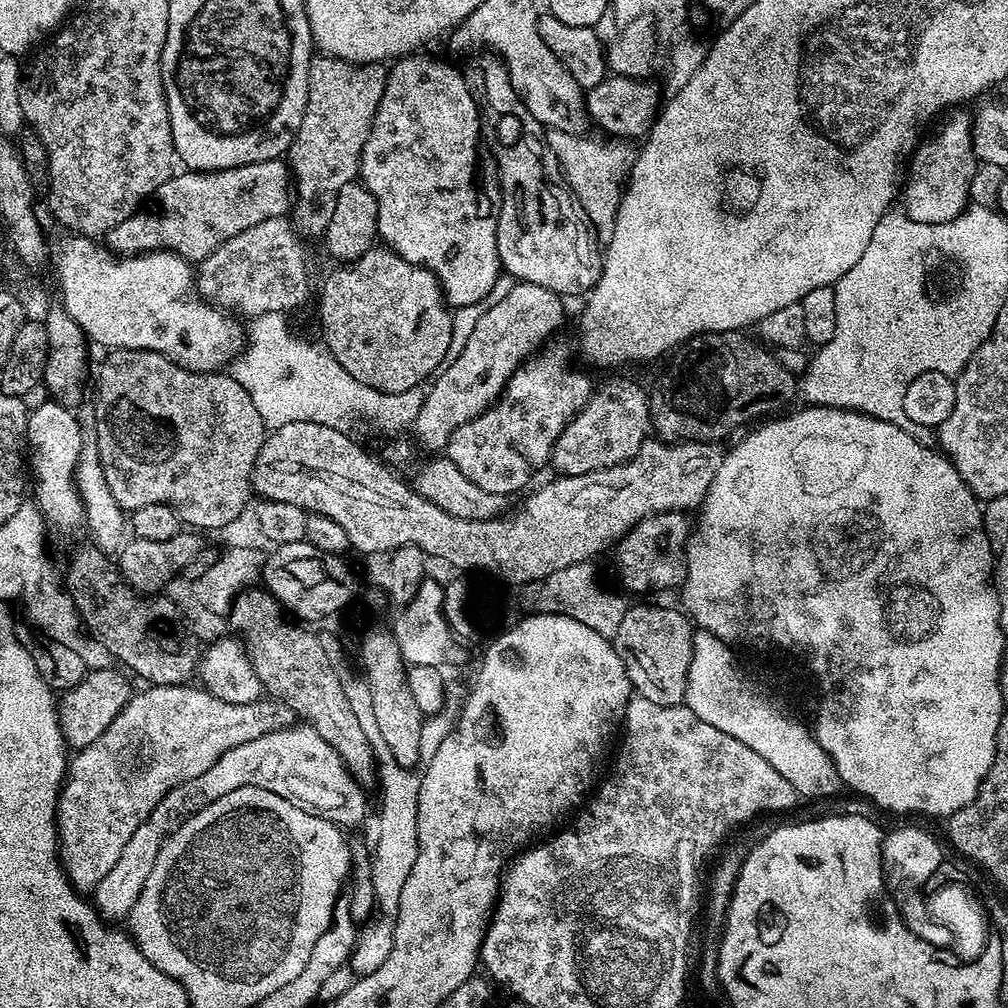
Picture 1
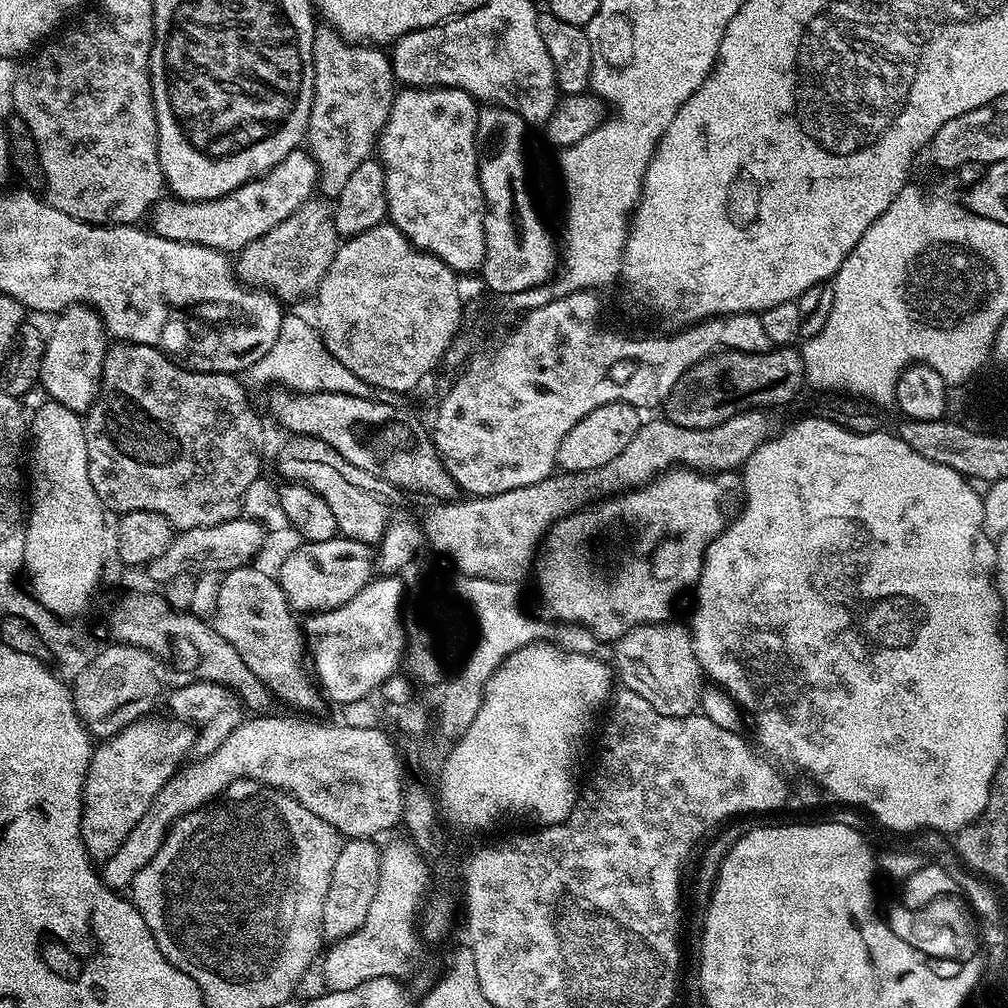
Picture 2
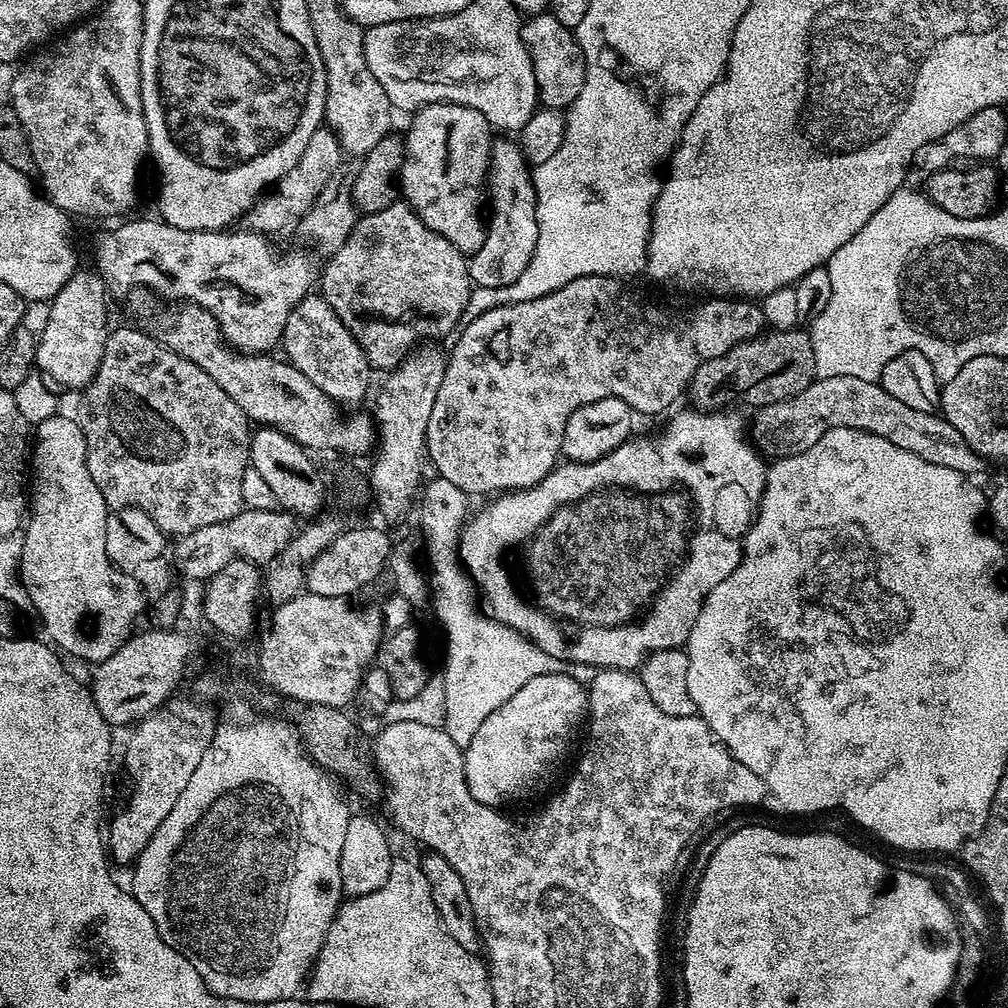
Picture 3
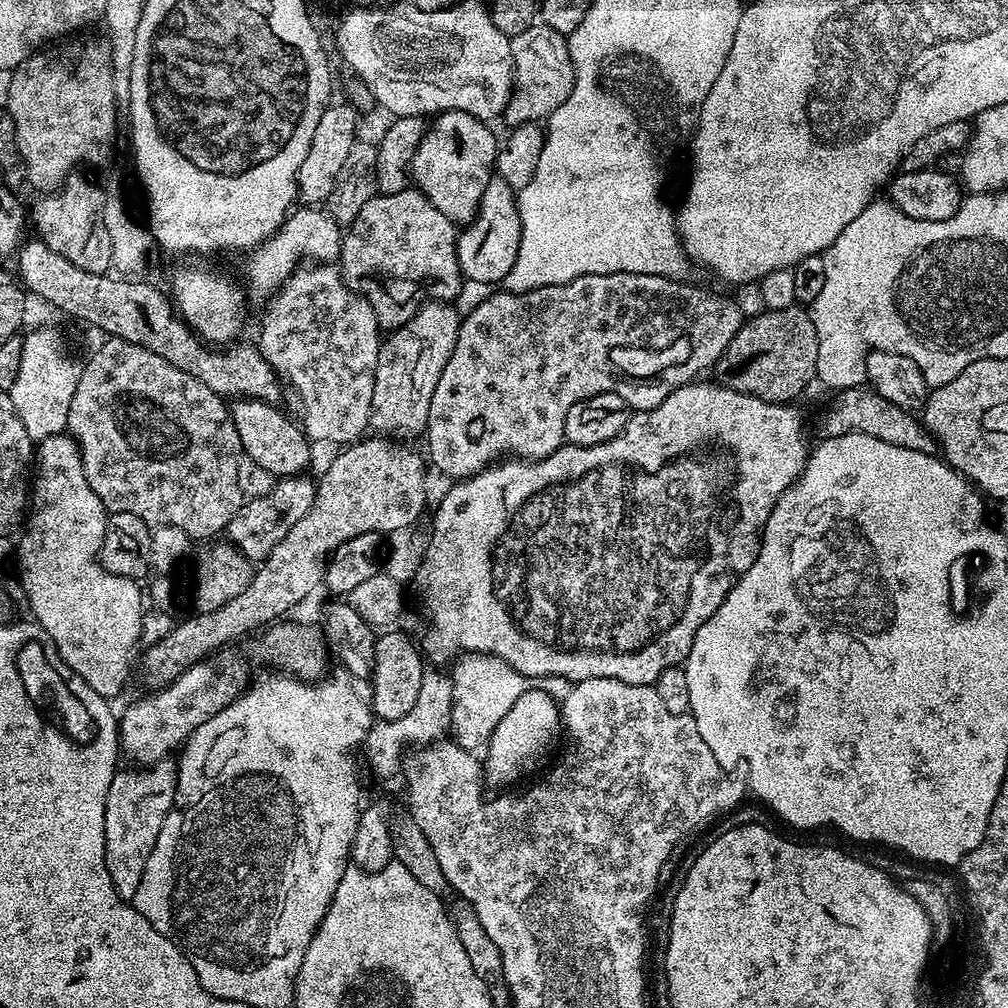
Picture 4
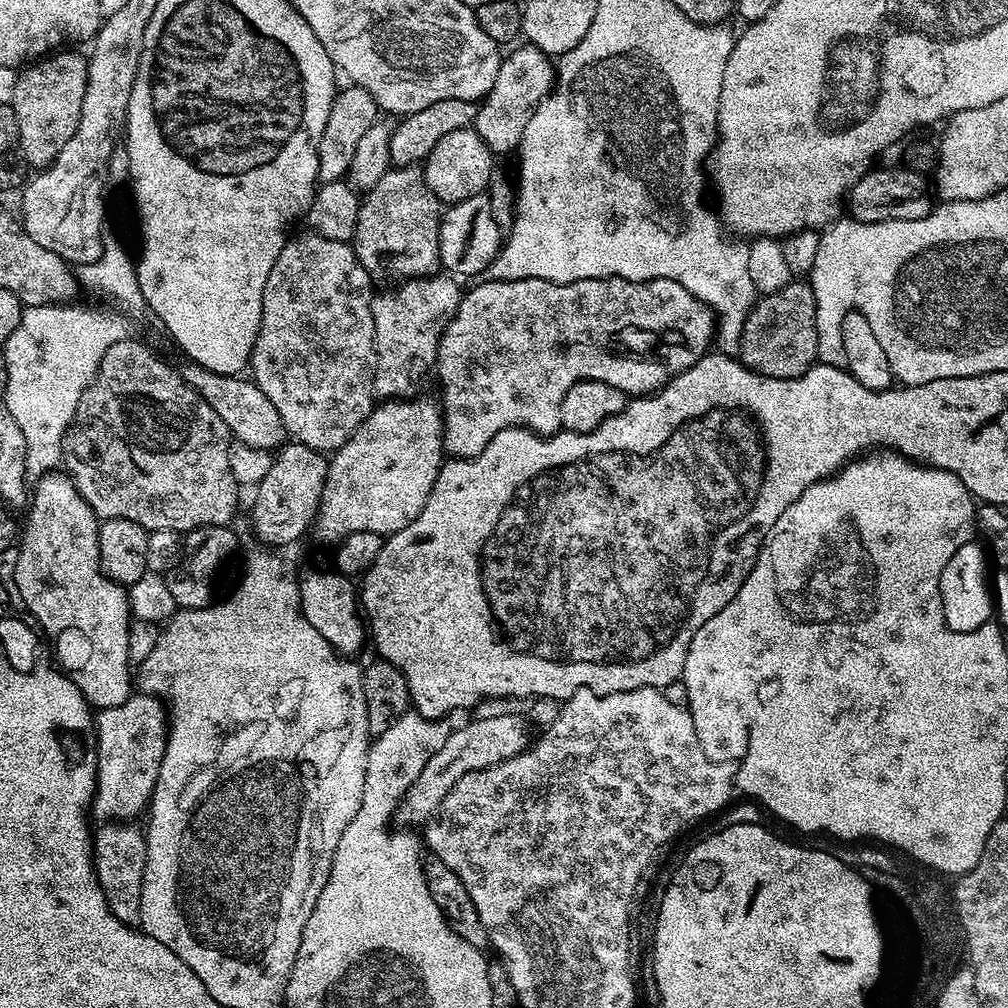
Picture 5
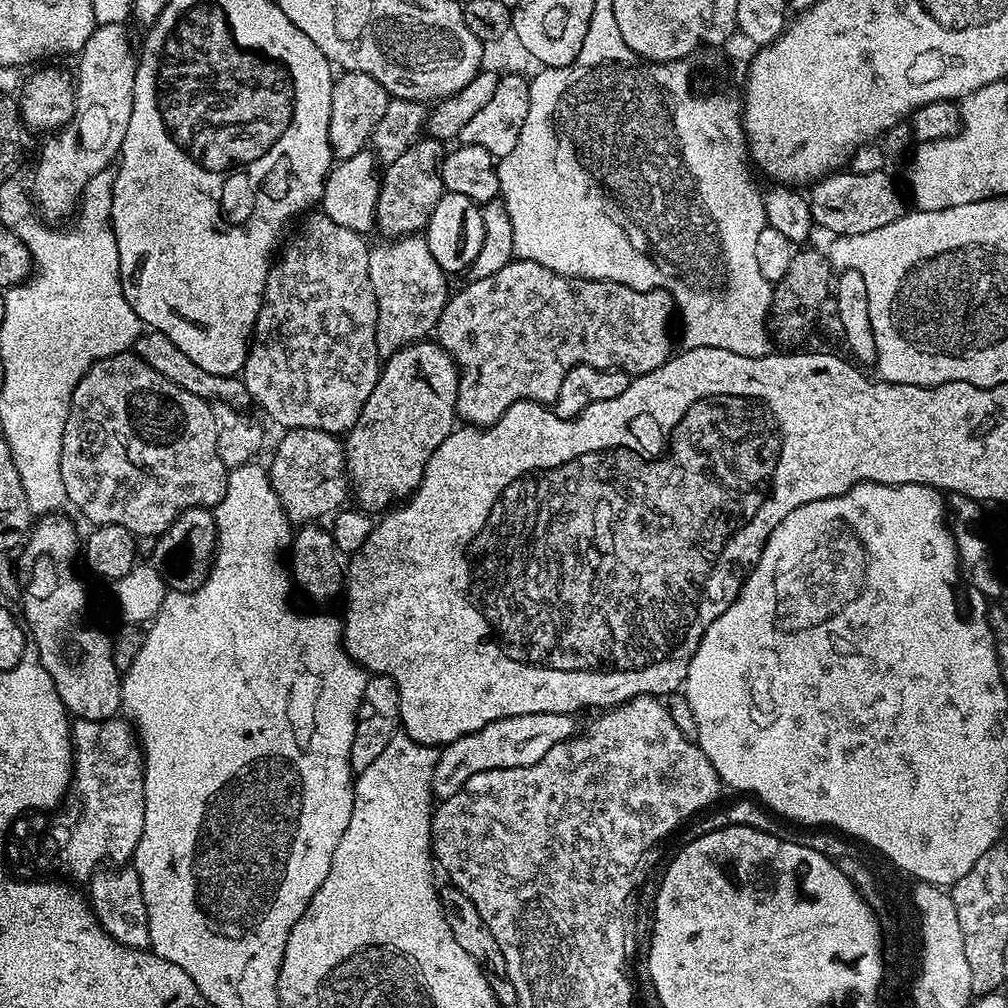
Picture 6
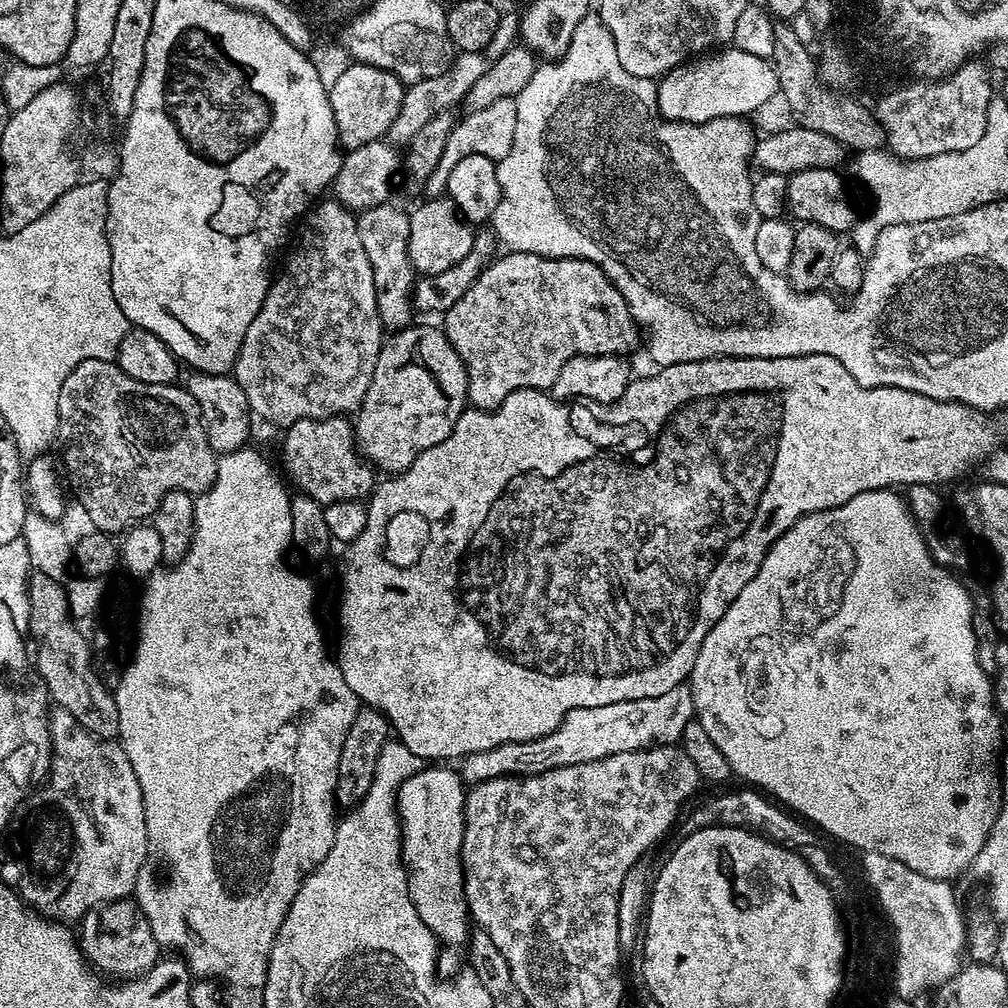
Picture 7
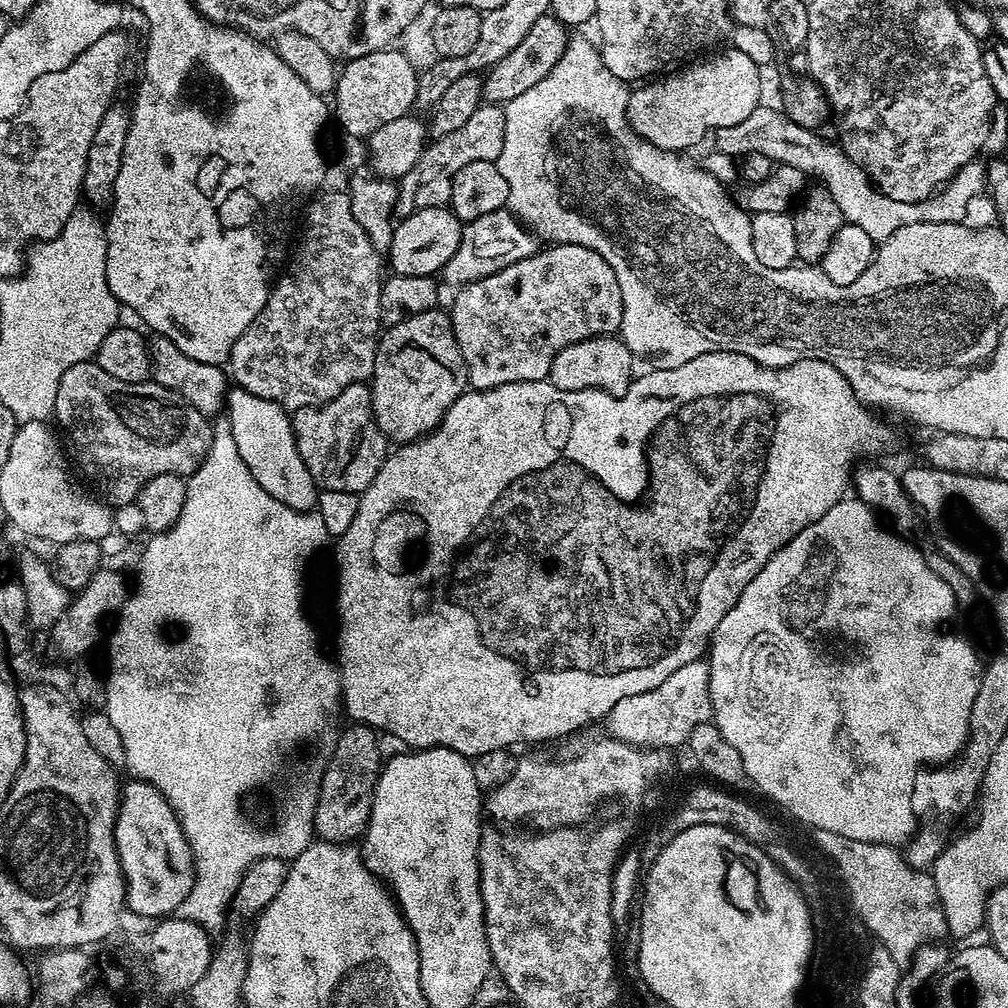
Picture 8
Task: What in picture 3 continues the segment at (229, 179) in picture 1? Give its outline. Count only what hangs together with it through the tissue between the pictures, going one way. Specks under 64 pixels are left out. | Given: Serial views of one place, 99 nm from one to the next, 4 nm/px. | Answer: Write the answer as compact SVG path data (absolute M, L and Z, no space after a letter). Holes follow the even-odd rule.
M321 126L310 138L306 150L302 150L302 158L287 174L278 181L275 186L264 193L259 200L253 204L249 212L245 212L242 220L247 231L259 232L269 238L275 238L279 232L288 232L299 229L302 218L310 206L314 206L314 198L322 194L326 182L342 166L342 153L338 138L327 128Z

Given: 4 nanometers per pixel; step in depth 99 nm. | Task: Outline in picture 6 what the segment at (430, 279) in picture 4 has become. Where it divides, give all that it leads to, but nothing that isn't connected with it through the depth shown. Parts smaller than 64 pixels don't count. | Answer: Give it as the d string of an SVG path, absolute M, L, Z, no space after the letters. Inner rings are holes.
M421 138L408 147L406 154L401 154L383 169L378 190L376 228L384 231L385 237L420 234L427 229L430 214L434 214L434 206L438 206L445 193L440 177L440 166L445 155L446 148L441 141Z

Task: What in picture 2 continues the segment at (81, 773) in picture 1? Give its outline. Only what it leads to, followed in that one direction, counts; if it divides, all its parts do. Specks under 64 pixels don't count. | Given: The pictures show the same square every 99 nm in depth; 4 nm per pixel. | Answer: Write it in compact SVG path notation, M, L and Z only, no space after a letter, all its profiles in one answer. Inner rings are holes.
M152 719L135 720L116 736L107 737L101 743L104 745L101 748L99 745L93 751L88 772L84 775L84 813L80 823L82 842L93 861L106 861L116 853L118 846L126 842L130 830L138 826L138 818L142 818L142 814L150 810L150 802L156 797L158 790L162 790L162 786L166 786L170 777L185 763L184 755L193 751L197 733L188 724L174 722L170 725Z

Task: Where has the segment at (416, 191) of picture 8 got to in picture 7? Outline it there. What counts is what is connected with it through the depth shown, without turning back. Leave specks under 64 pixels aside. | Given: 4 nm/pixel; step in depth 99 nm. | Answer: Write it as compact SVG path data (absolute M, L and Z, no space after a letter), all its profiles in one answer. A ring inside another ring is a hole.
M513 97L498 98L490 106L483 110L461 115L452 128L450 138L446 138L446 150L442 150L442 158L438 158L438 166L430 178L423 181L424 196L428 198L440 198L445 195L450 178L450 170L462 162L462 158L470 158L470 154L482 154L486 158L499 161L510 154L510 146L514 146L514 126L518 126L518 110Z

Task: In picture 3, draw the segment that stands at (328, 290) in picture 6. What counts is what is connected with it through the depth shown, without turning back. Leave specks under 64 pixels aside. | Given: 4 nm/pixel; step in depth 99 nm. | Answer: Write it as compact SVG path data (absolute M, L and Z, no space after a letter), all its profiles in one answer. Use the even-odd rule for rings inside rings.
M309 294L304 297L302 302L298 302L298 306L290 314L290 318L286 318L283 348L285 352L283 355L288 363L294 365L298 370L302 370L302 374L306 374L306 378L310 378L310 382L314 382L314 386L318 386L318 390L322 390L322 394L330 397L337 406L356 404L367 394L370 365L366 354L362 350L362 346L358 346L358 342L350 334L350 330L346 330L346 326L338 318L338 314L334 314L334 310L326 303L323 295Z

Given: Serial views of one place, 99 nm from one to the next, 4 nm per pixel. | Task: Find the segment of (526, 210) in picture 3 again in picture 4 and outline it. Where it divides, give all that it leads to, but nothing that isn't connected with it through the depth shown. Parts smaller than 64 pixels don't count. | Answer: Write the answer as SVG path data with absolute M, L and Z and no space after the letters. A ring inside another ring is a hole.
M497 174L493 175L482 194L476 217L456 238L456 257L465 281L485 286L499 285L506 274L510 274L510 266L514 266L514 258L518 258L520 245L520 212L516 209L516 198L517 193L506 182Z

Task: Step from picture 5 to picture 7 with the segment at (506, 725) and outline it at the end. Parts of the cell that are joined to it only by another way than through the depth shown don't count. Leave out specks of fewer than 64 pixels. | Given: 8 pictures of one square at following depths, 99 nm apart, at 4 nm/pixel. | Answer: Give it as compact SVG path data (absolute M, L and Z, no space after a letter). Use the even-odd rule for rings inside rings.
M687 683L674 686L674 690L666 690L666 694L658 694L658 698L638 698L637 700L623 700L610 702L610 706L590 706L589 708L575 708L566 713L562 722L553 732L536 740L512 742L494 746L490 750L474 752L459 761L458 771L460 779L465 785L483 784L486 780L494 780L497 776L533 776L535 772L545 772L558 766L572 766L585 764L588 761L601 760L606 756L633 752L639 748L650 748L653 744L676 744L680 739L686 722L690 722L696 715L692 689Z

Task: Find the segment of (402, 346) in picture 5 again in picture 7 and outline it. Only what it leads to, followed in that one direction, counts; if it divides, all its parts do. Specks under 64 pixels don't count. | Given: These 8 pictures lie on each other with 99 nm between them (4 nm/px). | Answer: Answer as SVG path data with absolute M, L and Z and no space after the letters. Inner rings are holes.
M393 203L378 204L363 209L356 216L358 238L361 239L373 271L375 300L381 324L387 331L400 331L409 327L414 315L413 285L416 271L409 260L408 240L410 234L409 213L394 207Z

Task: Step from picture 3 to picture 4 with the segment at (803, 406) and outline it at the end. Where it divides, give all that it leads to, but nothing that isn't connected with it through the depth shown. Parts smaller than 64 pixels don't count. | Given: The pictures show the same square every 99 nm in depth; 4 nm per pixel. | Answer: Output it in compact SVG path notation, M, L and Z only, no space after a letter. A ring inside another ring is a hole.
M871 387L842 388L835 393L828 413L820 420L820 436L841 436L842 434L870 434L870 438L882 438L882 442L890 442L890 446L902 446L906 450L918 450L927 456L937 455L938 445L932 439L928 429L919 419L916 420L909 409L894 406L894 402L886 402Z

